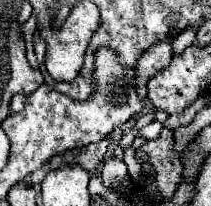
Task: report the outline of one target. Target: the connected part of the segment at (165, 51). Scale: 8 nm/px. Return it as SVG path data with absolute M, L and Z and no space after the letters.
M170 35L170 39L166 39L166 41L160 41L158 45L152 45L138 59L138 81L136 81L138 97L146 97L146 81L154 73L158 73L166 65L170 65L170 61L172 61L172 39L174 39L174 35Z

